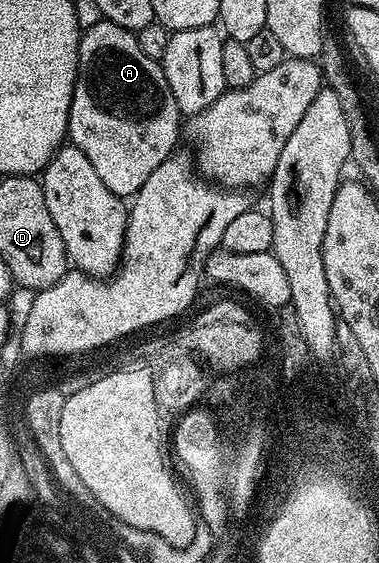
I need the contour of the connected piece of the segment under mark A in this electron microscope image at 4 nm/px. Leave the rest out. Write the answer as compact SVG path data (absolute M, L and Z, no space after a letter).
M104 20L84 27L81 43L79 44L79 52L77 53L77 83L71 100L67 138L72 145L79 148L79 152L83 152L83 156L87 156L87 160L91 160L91 168L95 168L95 173L98 174L99 180L103 180L103 184L107 184L107 188L111 188L111 192L119 195L121 199L128 199L136 194L139 188L143 188L143 180L147 180L147 176L151 176L151 172L155 172L155 168L159 168L159 164L163 164L169 158L169 155L178 149L177 133L180 130L182 133L183 115L177 106L175 96L171 96L171 88L167 84L165 69L163 69L160 62L151 60L151 56L146 56L143 48L139 48L139 40L136 33L127 28L119 28L119 24L111 24Z

